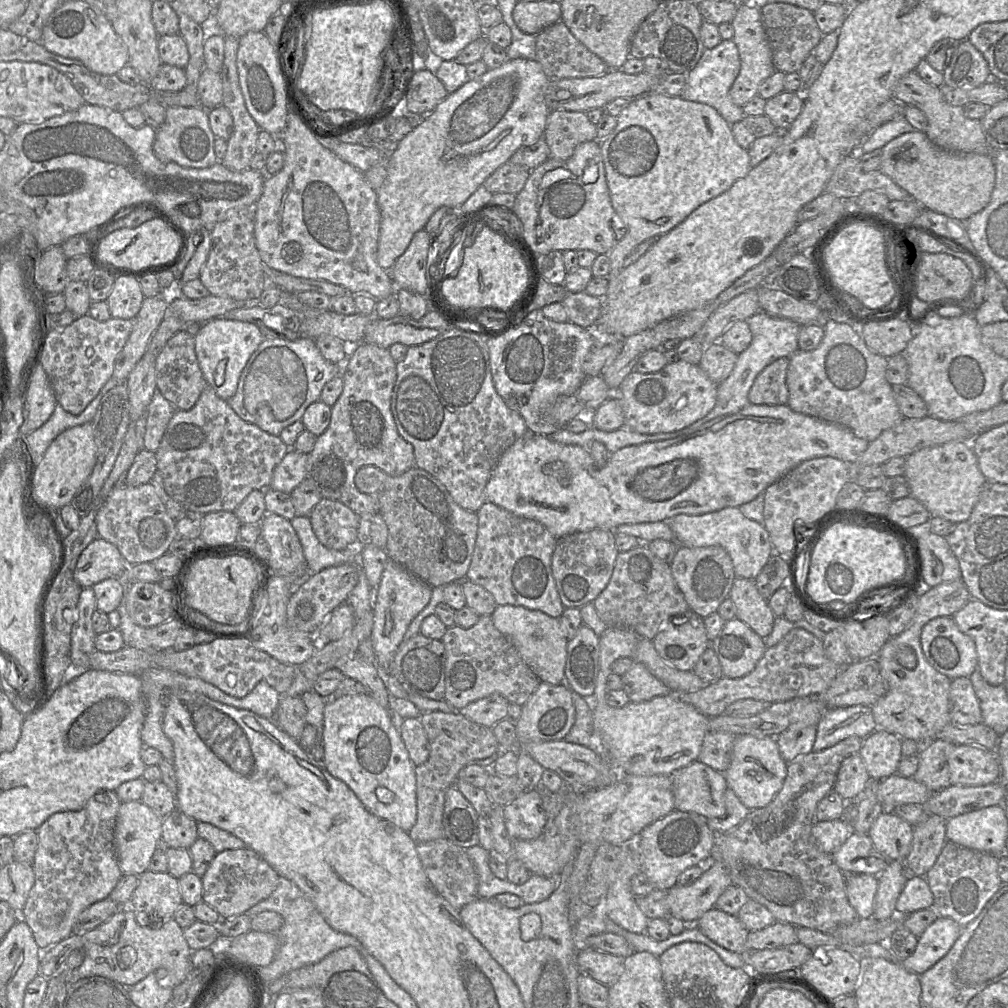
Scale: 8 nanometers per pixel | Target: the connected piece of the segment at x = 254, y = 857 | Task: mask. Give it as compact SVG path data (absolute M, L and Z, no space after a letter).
M249 848L224 850L216 854L202 877L202 900L220 914L221 920L231 919L269 897L278 878L274 869L255 851Z

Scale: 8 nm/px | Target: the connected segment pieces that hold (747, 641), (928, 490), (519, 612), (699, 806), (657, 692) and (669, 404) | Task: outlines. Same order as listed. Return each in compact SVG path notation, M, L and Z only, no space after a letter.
M738 618L726 621L710 647L719 659L723 676L727 678L749 674L767 648L764 639Z
M950 441L925 447L906 456L905 477L911 497L921 502L931 517L941 517L954 524L967 520L987 482L969 441Z
M497 605L490 615L494 626L516 647L524 662L533 670L541 682L551 685L565 683L567 642L559 618L551 617L539 610L515 605Z
M696 760L672 774L674 810L693 812L706 818L721 817L725 811L724 793L728 788L724 774Z
M634 662L623 675L623 690L631 702L639 703L669 694L670 689L656 678L641 662Z
M680 359L658 372L631 372L614 396L621 402L626 428L641 434L657 434L681 430L705 417L716 404L717 386L699 365Z

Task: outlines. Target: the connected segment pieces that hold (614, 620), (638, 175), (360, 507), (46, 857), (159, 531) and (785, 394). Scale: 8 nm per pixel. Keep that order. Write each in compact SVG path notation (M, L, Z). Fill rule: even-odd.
M646 544L618 553L608 584L592 603L607 627L626 628L651 641L665 622L669 622L674 616L684 615L690 611L683 593L673 578L670 564L655 556Z
M650 92L633 99L631 103L617 116L617 125L615 129L604 140L597 141L600 141L602 160L612 206L617 217L626 227L626 234L624 237L617 241L612 249L605 254L610 260L610 272L607 276L608 284L609 278L617 277L625 267L625 259L635 246L649 238L658 238L659 236L669 232L683 222L699 206L719 196L730 189L737 180L747 176L752 168L748 150L744 149L736 142L732 134L731 125L716 109L707 104L688 101L677 96L667 96Z
M360 342L355 352L343 364L343 392L332 406L331 421L307 459L307 478L311 478L322 498L336 500L352 509L358 516L379 513L376 495L361 492L355 485L355 475L363 466L375 466L389 476L399 476L415 466L413 446L398 433L391 410L392 392L397 380L397 362L388 348Z
M100 790L81 810L54 813L37 829L38 845L31 864L35 882L20 918L27 923L42 951L73 934L80 913L90 905L107 898L123 876L114 844L116 818L120 805L121 801L116 791Z
M125 478L123 482L118 482L98 508L96 524L98 537L115 545L129 564L153 562L164 555L170 544L178 537L176 521L168 515L165 505L157 495L151 482L139 486L125 484Z
M781 357L767 367L755 378L748 393L751 404L785 405L788 403L789 391L786 374L789 357Z

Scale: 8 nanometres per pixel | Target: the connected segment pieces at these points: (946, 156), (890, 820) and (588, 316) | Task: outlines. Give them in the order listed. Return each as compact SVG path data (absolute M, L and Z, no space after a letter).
M916 130L894 138L881 150L879 170L906 190L923 208L967 220L990 201L996 178L992 156L944 150L932 143L925 132Z
M884 810L867 835L879 853L890 860L905 861L913 841L913 826L896 814Z
M585 291L567 292L561 303L568 321L582 328L594 326L602 314L602 298L591 296Z

